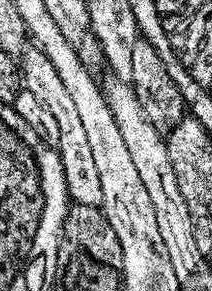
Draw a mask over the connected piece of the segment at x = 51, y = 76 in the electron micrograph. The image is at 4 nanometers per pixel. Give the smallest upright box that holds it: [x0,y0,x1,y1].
[20,51,102,207]

